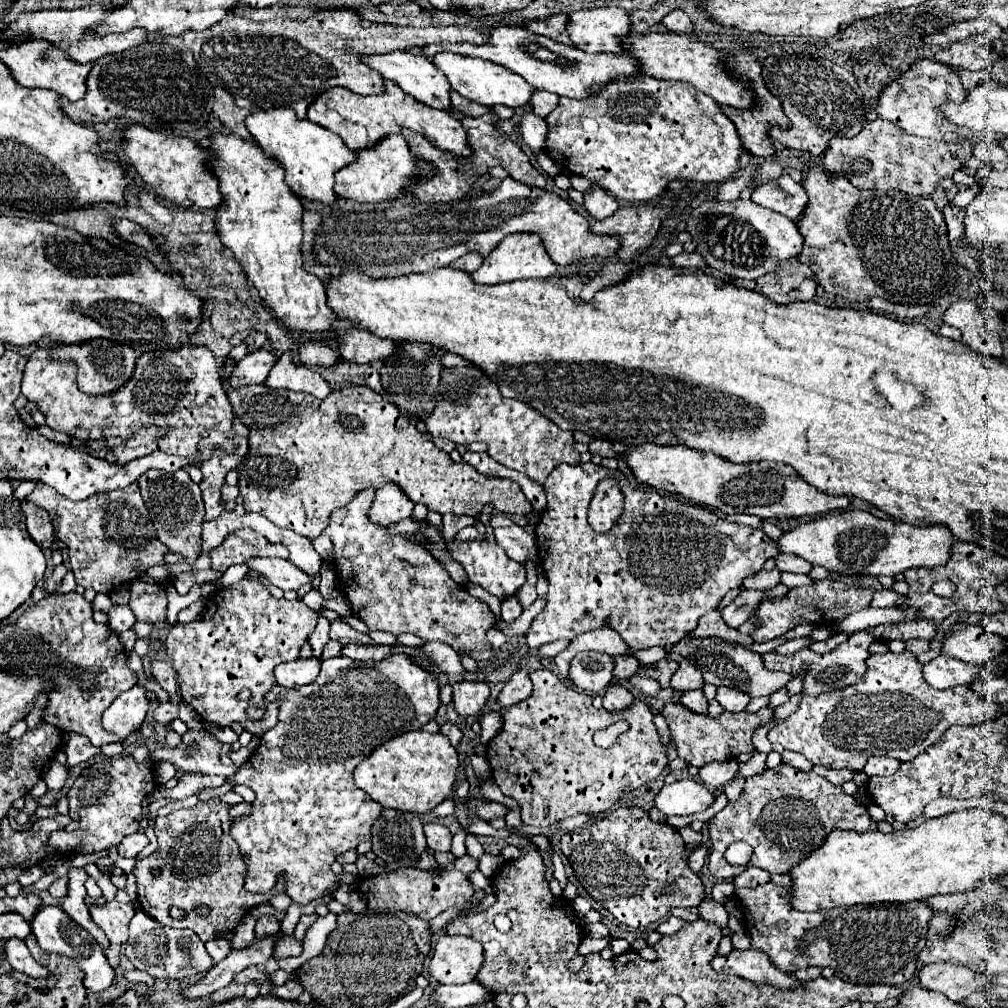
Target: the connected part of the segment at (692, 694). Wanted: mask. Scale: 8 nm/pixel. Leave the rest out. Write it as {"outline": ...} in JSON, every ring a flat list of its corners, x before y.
{"outline":[[693,689,681,695,681,705,685,705,687,709,695,711,695,713,705,713,707,711,707,699,703,695,701,689]]}

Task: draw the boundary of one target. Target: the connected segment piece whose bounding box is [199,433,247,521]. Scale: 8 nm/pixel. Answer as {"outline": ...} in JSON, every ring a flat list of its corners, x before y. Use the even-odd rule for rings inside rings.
{"outline":[[233,435,235,441,235,453,223,453,223,451,213,451,213,455,207,459,207,463,201,463,201,471,203,471,203,481,201,491,203,491,203,501,205,501,205,519,213,521,221,515,221,511,225,509,223,497,221,497,221,485,225,483,225,475,229,469,235,469,243,455,247,453,247,439,245,437,237,437]]}

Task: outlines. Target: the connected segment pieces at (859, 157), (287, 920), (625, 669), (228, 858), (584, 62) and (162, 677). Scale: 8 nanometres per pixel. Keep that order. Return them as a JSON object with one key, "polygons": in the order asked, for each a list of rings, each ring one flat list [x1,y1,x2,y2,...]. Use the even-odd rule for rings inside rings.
{"polygons":[[[875,119,867,123,857,137,833,137,823,155,823,165,827,167,827,171,841,175,855,171,857,187,873,187,883,191,897,189,927,197,937,189,939,179,951,177,967,161,967,157,971,157,971,141,967,139,921,139,899,131,899,127,895,127,893,123]],[[325,895,323,899,315,899,311,901,309,905,297,905,292,902,290,907,287,909,284,919,280,923,281,930,286,936,291,936,294,933,295,926,297,925,301,915,310,915,315,913,315,907,317,905,329,905,329,901,333,899,333,895]],[[617,655,613,657,613,675,627,679,631,677,637,669,641,667,641,663,633,657,633,655]],[[219,799,199,801,193,809,173,811,167,817,155,819,155,835,159,849,147,859,137,861,133,875,137,879,137,899,147,915,157,919,161,925,169,927,189,927,203,941,217,939,219,933,233,931,241,917,247,915,255,905,267,903,275,891,267,895,255,895,243,887,243,859,239,845,231,839,231,819,229,805],[197,903,207,903,211,913,199,917,193,909],[171,907,179,907,187,913,185,919,173,919,169,915]],[[497,25,497,27,485,27,485,33,489,35,489,41,483,45,473,43,435,43,423,47,425,57,433,57,439,51,451,51,467,57,479,57,493,61,497,65,507,67,509,71,521,75,527,83,531,83,535,89,545,89,555,95,565,95,573,99,583,99,593,91,599,91,601,85,607,81,619,77,619,75,631,75,637,73,639,67,629,55,613,55,613,53,585,53,579,51,573,45,563,45,553,39,547,39,545,35,531,33,525,27,519,25]],[[153,661,151,663,151,675,169,693,171,701,175,701,175,703,181,701,179,685,175,681,175,669,169,663,165,663,165,661]]]}

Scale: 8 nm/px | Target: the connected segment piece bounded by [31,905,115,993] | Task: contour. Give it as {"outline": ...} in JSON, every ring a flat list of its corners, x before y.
{"outline":[[43,905,43,907,37,911,35,919,31,921,31,929,33,929,33,933,35,933,35,937,37,937,37,943,39,943,39,947,41,947,43,951,69,957,69,959,73,959,73,961,77,963,77,967,85,973,85,977,83,977,83,987,85,987,87,991,93,991,93,993,105,991,105,989,113,983,115,971,113,971,113,967,109,965,109,961,107,961,101,945,95,941,95,937,91,937,91,933,89,933,87,929,83,929,81,925,77,925,75,921,71,921,69,915,67,915,61,907]]}

